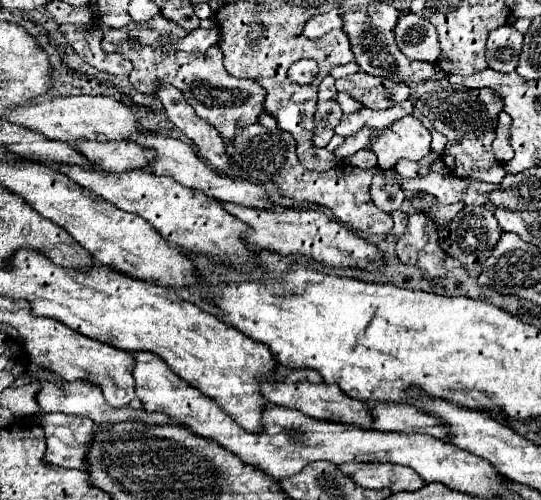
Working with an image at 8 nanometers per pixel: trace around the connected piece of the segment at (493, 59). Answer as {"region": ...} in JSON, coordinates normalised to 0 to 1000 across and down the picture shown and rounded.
{"region":[[[946,48],[909,60],[898,84],[902,132],[921,144],[950,144],[965,100],[965,76],[969,72]]]}

